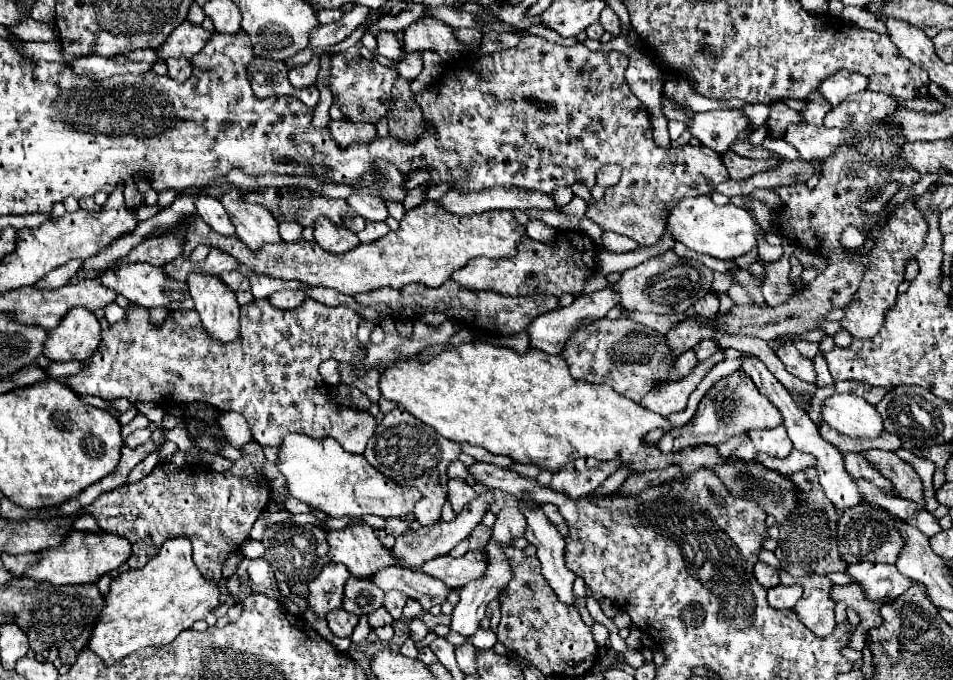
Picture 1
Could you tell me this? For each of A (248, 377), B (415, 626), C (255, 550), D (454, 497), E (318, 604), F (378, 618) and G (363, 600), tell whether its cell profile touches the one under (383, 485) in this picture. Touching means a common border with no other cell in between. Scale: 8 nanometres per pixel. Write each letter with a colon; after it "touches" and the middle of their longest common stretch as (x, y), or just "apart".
A: touches (321, 438)
B: apart
C: apart
D: apart
E: apart
F: apart
G: apart

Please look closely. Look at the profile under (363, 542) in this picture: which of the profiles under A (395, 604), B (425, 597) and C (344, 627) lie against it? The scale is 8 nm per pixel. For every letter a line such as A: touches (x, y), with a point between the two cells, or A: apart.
A: apart
B: touches (386, 568)
C: apart

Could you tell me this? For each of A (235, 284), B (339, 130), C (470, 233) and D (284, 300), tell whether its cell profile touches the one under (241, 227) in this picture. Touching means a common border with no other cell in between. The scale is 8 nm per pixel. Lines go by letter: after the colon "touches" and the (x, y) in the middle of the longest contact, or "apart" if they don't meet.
A: apart
B: apart
C: touches (259, 247)
D: apart

